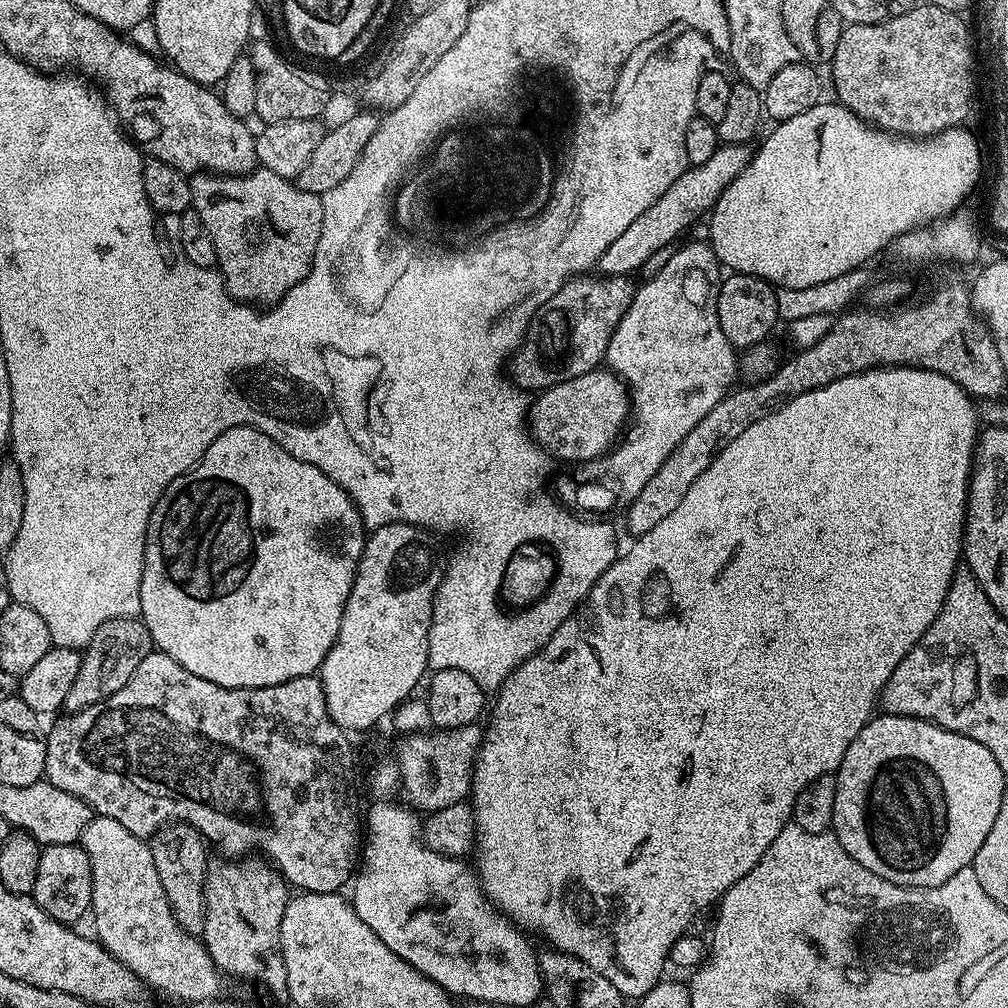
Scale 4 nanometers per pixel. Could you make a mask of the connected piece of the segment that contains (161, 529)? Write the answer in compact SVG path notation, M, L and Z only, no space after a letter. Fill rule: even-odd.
M234 426L218 434L218 438L210 442L202 458L190 471L174 478L174 482L166 486L162 498L158 498L150 514L142 570L139 619L144 621L152 643L159 651L174 658L178 666L186 666L190 674L198 674L198 678L206 678L206 682L214 682L223 688L278 686L294 678L319 673L326 654L332 649L340 633L346 598L354 586L365 539L364 517L356 503L348 497L346 490L338 486L338 482L326 478L326 474L318 470L318 466L310 466L310 462L294 458L265 432L259 432L257 428L250 426Z

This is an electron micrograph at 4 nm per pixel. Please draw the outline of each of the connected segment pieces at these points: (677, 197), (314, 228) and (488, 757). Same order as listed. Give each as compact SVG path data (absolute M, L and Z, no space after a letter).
M720 144L706 158L706 162L693 164L684 169L675 182L650 206L650 210L642 210L634 222L623 234L618 234L610 246L600 256L598 268L606 276L628 276L636 272L655 252L660 252L671 240L676 240L700 215L711 213L712 207L718 202L718 198L742 174L750 161L752 161L753 149L748 144Z
M257 166L244 176L222 176L197 172L191 177L192 208L202 218L202 226L210 230L214 242L218 271L223 287L234 300L249 306L271 306L307 276L312 268L314 250L322 234L322 199L317 193L302 190L287 176Z
M867 368L866 371L853 376L838 378L818 390L798 394L798 398L788 400L780 408L758 418L754 426L749 426L738 438L725 448L721 448L706 466L706 470L698 474L694 486L686 490L684 503L674 506L674 510L666 514L660 527L643 537L643 540L637 541L625 556L624 553L617 555L616 561L609 566L606 574L602 574L602 578L594 582L587 601L571 612L566 622L562 622L562 626L554 630L554 634L544 643L543 648L529 660L523 660L495 693L496 701L493 704L491 701L490 715L487 717L488 728L486 724L482 732L480 751L476 754L470 793L474 821L474 854L476 852L474 871L487 903L503 912L517 928L533 928L534 931L541 932L549 940L547 943L551 947L586 962L590 970L598 970L598 974L602 974L602 978L611 982L626 998L645 996L654 985L660 983L660 971L663 970L664 964L666 966L669 963L671 948L680 936L693 927L692 916L698 915L703 908L711 909L721 896L727 894L730 886L734 886L734 882L738 882L746 874L750 874L750 870L754 870L762 854L766 854L770 842L774 842L774 838L778 838L778 834L792 820L794 802L798 802L798 794L802 794L802 790L806 790L806 786L814 782L814 778L835 773L840 767L846 750L850 750L850 742L858 738L860 731L872 719L872 707L877 707L890 674L896 669L898 662L902 662L902 658L906 658L906 654L926 634L926 630L930 630L934 618L938 618L952 585L952 579L956 577L962 564L964 518L968 514L968 481L972 478L976 442L981 428L982 423L976 414L973 397L950 378L925 368Z

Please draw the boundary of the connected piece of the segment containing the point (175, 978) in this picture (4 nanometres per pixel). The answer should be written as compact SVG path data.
M93 815L92 821L82 830L78 841L81 848L86 850L86 854L90 858L90 870L92 871L92 906L90 909L90 921L96 927L94 932L95 939L99 940L100 945L107 950L110 955L118 962L122 962L135 974L140 980L144 981L149 989L157 988L160 992L165 992L168 996L173 996L176 1000L185 1000L189 1005L194 1002L202 1002L203 1000L215 1000L221 995L220 980L222 974L214 966L214 962L210 958L210 954L204 949L203 943L195 935L189 934L180 927L180 923L174 918L174 914L170 910L170 902L166 898L166 894L162 890L162 878L158 878L158 870L154 870L154 858L152 857L151 847L141 837L130 834L130 830L126 830L126 826L122 826L122 822L114 822L114 818L106 818L105 816Z

